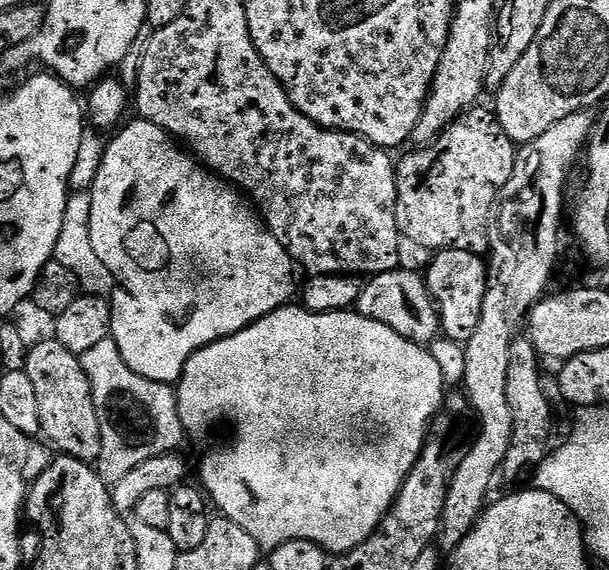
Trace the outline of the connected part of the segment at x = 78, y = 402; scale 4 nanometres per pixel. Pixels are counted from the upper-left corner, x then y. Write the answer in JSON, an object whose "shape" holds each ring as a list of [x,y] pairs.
{"shape":[[[57,341],[37,344],[28,352],[26,372],[37,392],[42,437],[47,437],[59,449],[60,455],[94,463],[101,452],[97,408],[80,355],[69,352],[69,348]]]}

